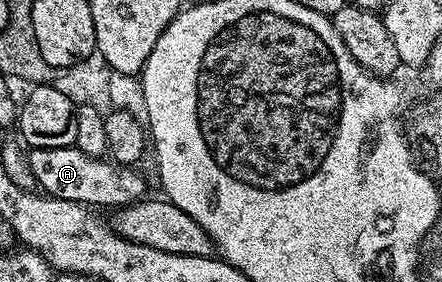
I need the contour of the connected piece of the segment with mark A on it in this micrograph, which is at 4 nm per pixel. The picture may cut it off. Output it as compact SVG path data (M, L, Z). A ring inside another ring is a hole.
M76 146L60 149L31 147L27 154L27 161L37 186L45 194L64 201L84 203L91 209L127 207L128 204L138 202L147 194L146 183L142 180L138 169L115 163L106 157L88 156Z

